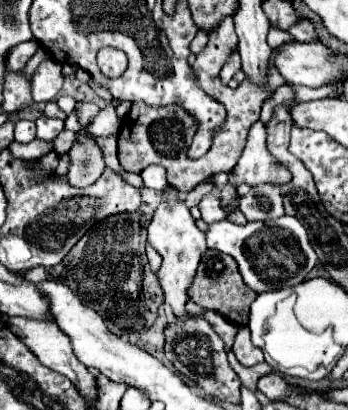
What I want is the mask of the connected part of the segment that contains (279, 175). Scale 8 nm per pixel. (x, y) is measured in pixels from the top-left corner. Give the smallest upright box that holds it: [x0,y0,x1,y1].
[230,119,290,185]

